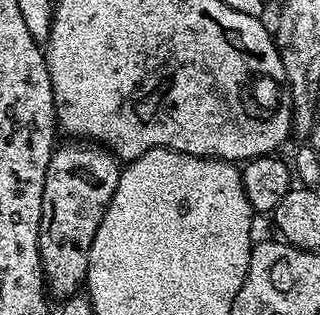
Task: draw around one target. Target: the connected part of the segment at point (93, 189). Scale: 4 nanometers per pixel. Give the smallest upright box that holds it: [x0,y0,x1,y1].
[37,139,122,299]

